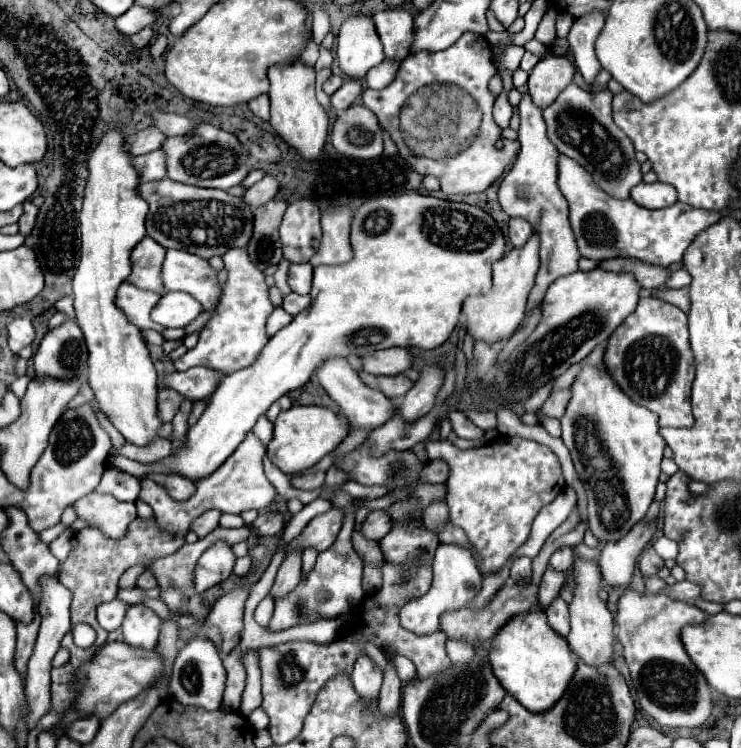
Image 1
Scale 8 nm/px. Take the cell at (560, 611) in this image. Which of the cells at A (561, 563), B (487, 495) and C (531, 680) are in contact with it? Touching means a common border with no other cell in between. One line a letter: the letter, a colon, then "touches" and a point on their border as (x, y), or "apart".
A: apart
B: apart
C: touches (552, 628)

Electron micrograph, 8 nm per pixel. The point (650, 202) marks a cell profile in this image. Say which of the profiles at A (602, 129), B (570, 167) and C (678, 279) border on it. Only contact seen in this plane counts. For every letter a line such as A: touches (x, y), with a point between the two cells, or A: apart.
A: touches (632, 188)
B: touches (651, 208)
C: apart

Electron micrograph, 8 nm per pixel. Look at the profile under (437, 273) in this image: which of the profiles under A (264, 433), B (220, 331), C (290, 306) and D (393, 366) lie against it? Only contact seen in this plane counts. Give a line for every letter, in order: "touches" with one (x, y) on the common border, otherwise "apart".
A: touches (256, 421)
B: touches (253, 362)
C: touches (306, 307)
D: touches (386, 348)

